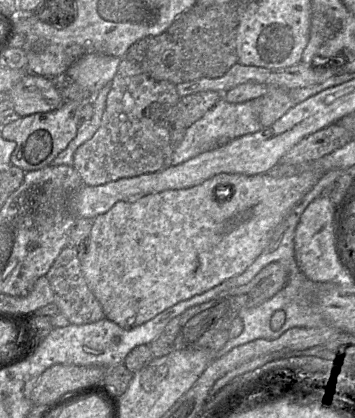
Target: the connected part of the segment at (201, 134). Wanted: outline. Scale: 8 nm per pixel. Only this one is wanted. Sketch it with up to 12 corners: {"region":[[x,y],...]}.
{"region":[[222,96],[185,130],[171,166],[260,130],[262,96]]}

